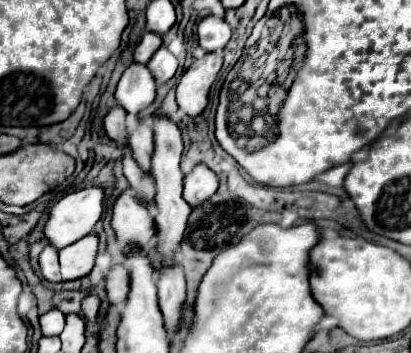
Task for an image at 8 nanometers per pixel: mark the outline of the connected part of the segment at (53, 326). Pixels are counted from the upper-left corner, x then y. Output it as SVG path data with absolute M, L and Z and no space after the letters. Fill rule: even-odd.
M49 310L39 318L39 324L41 324L43 336L59 336L65 326L65 316L59 310Z

